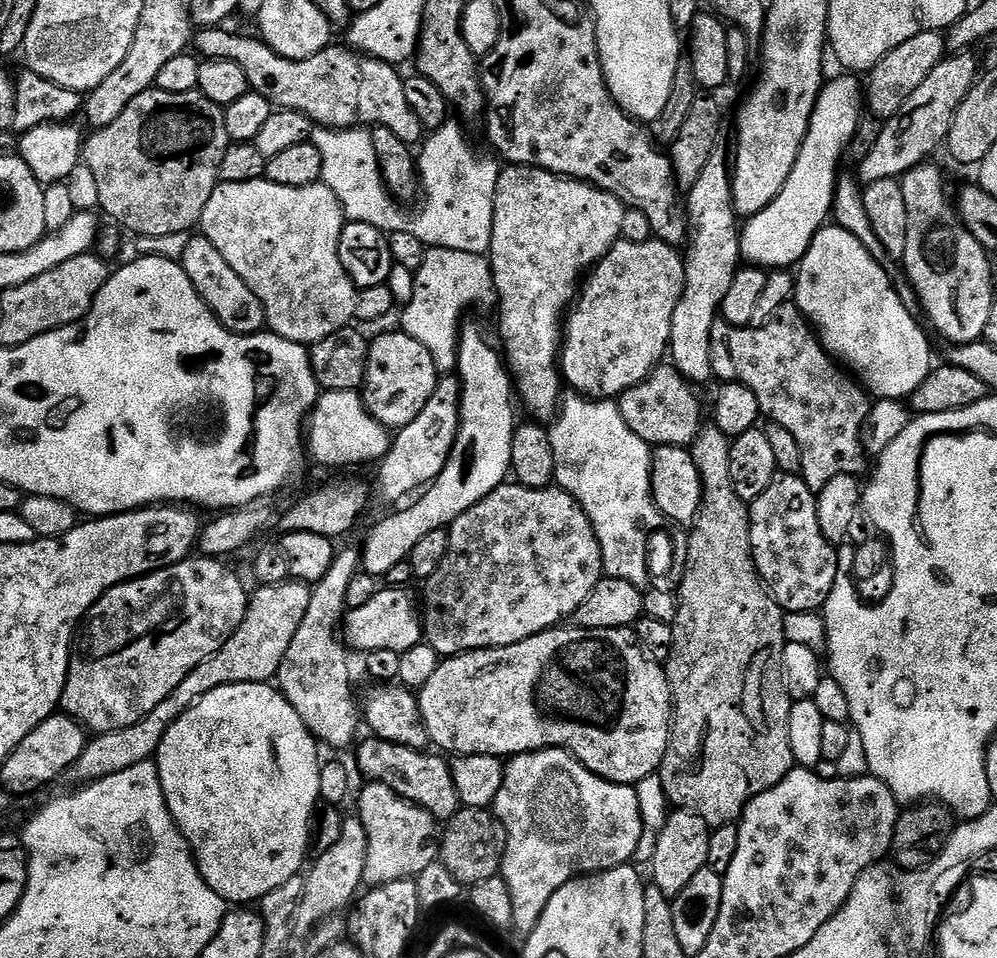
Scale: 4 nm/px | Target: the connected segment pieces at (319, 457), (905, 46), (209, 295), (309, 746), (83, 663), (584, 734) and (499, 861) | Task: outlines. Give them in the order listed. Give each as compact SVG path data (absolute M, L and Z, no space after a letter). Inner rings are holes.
M359 391L354 392L324 392L316 401L316 407L312 409L306 420L306 448L320 464L328 468L344 468L347 464L368 464L379 462L390 447L389 429L374 419L366 410L363 395Z
M919 32L918 34L914 34L914 38L906 38L906 42L902 42L902 46L894 46L891 48L889 52L876 63L872 71L867 73L867 111L881 122L887 122L890 118L894 118L902 110L902 102L906 102L906 98L910 98L910 94L914 94L914 90L918 90L918 86L922 86L922 82L926 79L926 74L930 74L930 70L934 70L934 66L938 66L938 62L944 59L945 55L946 40L940 32Z
M203 234L193 235L186 242L186 250L178 263L183 266L186 278L190 278L194 290L198 290L202 302L206 302L208 309L218 318L218 322L222 322L222 326L226 326L226 330L240 336L252 336L256 332L265 331L266 317L262 302L258 302L258 294L254 294L254 290L250 290L250 286L246 286L238 274L234 274L234 266L222 258L214 242L207 240Z
M271 683L218 686L218 690L210 690L210 694L206 694L206 698L202 698L194 706L190 706L190 710L186 710L186 714L182 714L182 718L178 718L178 722L174 722L174 726L170 726L170 730L166 730L154 757L158 778L162 782L162 794L166 798L166 806L170 810L174 822L180 827L184 837L188 839L188 845L192 847L192 857L196 859L196 865L202 878L206 878L210 890L214 890L214 894L218 894L229 905L251 905L248 904L251 900L252 903L258 902L266 894L270 894L270 890L282 886L282 882L301 875L302 869L305 867L304 856L309 855L310 814L314 814L314 806L321 803L318 778L320 777L322 757L320 757L319 750L321 751L316 737L312 735L306 722L302 722L302 718L298 718L298 710L294 710L294 706L290 706L290 702L284 697L279 687L273 686Z
M189 558L172 564L169 568L160 568L157 572L139 576L137 580L127 580L126 583L111 588L88 611L79 625L78 635L72 646L72 656L68 660L66 686L60 699L63 715L74 717L92 734L109 732L110 730L126 730L126 726L134 726L134 722L146 718L146 714L150 714L150 710L154 710L154 706L158 706L158 702L162 702L162 698L166 698L166 694L171 694L182 683L182 678L186 678L186 674L190 674L190 670L194 670L194 666L198 666L198 662L206 662L206 658L210 658L210 654L222 650L228 637L232 635L234 630L238 630L238 626L248 609L250 599L250 596L243 592L237 573L232 568L228 569L224 564L227 563L216 558Z
M557 626L537 636L526 638L514 646L505 648L483 648L473 652L461 652L458 656L441 659L438 670L434 670L430 682L418 690L422 722L426 722L429 741L441 753L469 756L470 754L490 754L501 758L521 756L527 752L537 752L543 748L564 748L575 760L582 762L586 770L603 780L615 784L641 784L647 776L655 776L660 771L660 764L668 749L668 740L672 737L674 709L672 707L672 687L668 685L668 673L661 665L656 664L640 648L632 628L603 628L590 630L575 626Z
M461 807L454 818L445 823L441 833L439 859L463 887L471 888L501 873L508 835L495 813L484 808Z

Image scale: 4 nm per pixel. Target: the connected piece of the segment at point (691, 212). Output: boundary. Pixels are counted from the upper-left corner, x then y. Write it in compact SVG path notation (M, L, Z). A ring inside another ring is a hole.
M717 146L702 169L693 188L686 193L688 243L684 257L684 289L678 306L674 306L674 322L670 322L668 352L670 363L685 380L699 386L713 379L710 358L710 330L720 316L722 298L734 283L734 274L742 267L740 229L736 207L732 201L730 152Z

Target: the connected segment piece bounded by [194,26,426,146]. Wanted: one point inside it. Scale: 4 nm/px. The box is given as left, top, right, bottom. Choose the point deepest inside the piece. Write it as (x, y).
(339, 87)

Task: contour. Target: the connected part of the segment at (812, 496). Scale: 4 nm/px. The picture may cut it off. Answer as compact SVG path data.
M777 474L765 492L750 504L748 517L752 560L765 588L785 613L820 612L830 598L830 590L834 590L834 582L838 578L838 548L822 534L822 526L818 526L816 498L817 493L812 492L810 486L806 486L799 474Z

